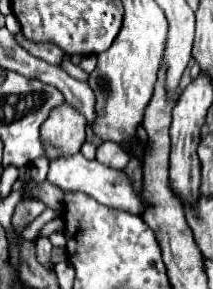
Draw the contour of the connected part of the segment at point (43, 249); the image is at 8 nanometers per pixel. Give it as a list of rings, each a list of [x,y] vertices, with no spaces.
[[[40,236],[40,238],[36,240],[36,258],[38,258],[38,262],[40,262],[46,270],[52,270],[52,268],[54,268],[52,260],[50,260],[50,250],[52,250],[50,240],[44,238],[44,236]]]

